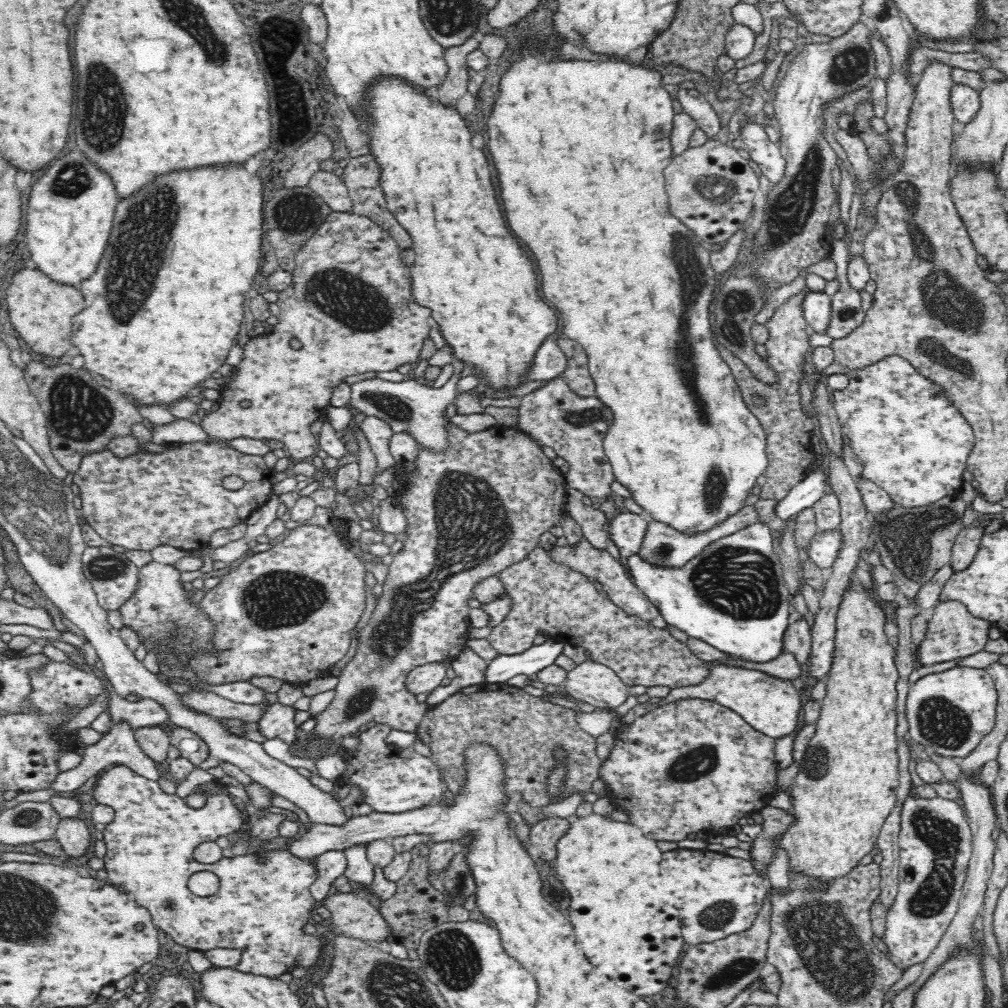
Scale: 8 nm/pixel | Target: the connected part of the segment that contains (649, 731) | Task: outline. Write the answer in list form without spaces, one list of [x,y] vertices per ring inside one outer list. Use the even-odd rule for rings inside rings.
[[[681,699],[672,703],[651,710],[645,715],[639,716],[631,724],[622,724],[614,734],[614,746],[608,759],[601,763],[599,778],[611,788],[609,795],[615,808],[622,808],[629,814],[628,822],[632,823],[644,834],[654,840],[666,840],[670,842],[680,842],[687,838],[689,834],[706,832],[706,835],[724,836],[728,834],[730,827],[738,824],[740,818],[747,817],[753,811],[758,811],[768,805],[768,800],[777,792],[776,776],[778,765],[775,759],[775,740],[770,736],[763,735],[762,732],[752,728],[740,714],[726,708],[716,702],[703,699]]]

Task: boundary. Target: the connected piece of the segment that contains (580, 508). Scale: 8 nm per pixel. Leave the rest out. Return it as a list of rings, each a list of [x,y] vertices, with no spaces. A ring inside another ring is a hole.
[[[567,486],[564,508],[578,523],[583,536],[592,543],[592,546],[595,549],[604,550],[608,546],[608,536],[604,531],[606,516],[600,509],[594,509],[592,505],[584,504],[582,498],[584,495],[580,491]]]

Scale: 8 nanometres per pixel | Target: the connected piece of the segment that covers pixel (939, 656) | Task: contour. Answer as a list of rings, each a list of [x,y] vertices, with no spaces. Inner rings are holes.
[[[946,600],[934,607],[932,620],[927,622],[926,638],[916,646],[915,656],[922,665],[932,665],[941,662],[962,659],[984,650],[990,640],[992,623],[972,616],[967,606],[957,601]]]

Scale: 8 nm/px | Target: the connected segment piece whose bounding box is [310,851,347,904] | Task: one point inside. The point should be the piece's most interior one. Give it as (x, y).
(331, 865)

